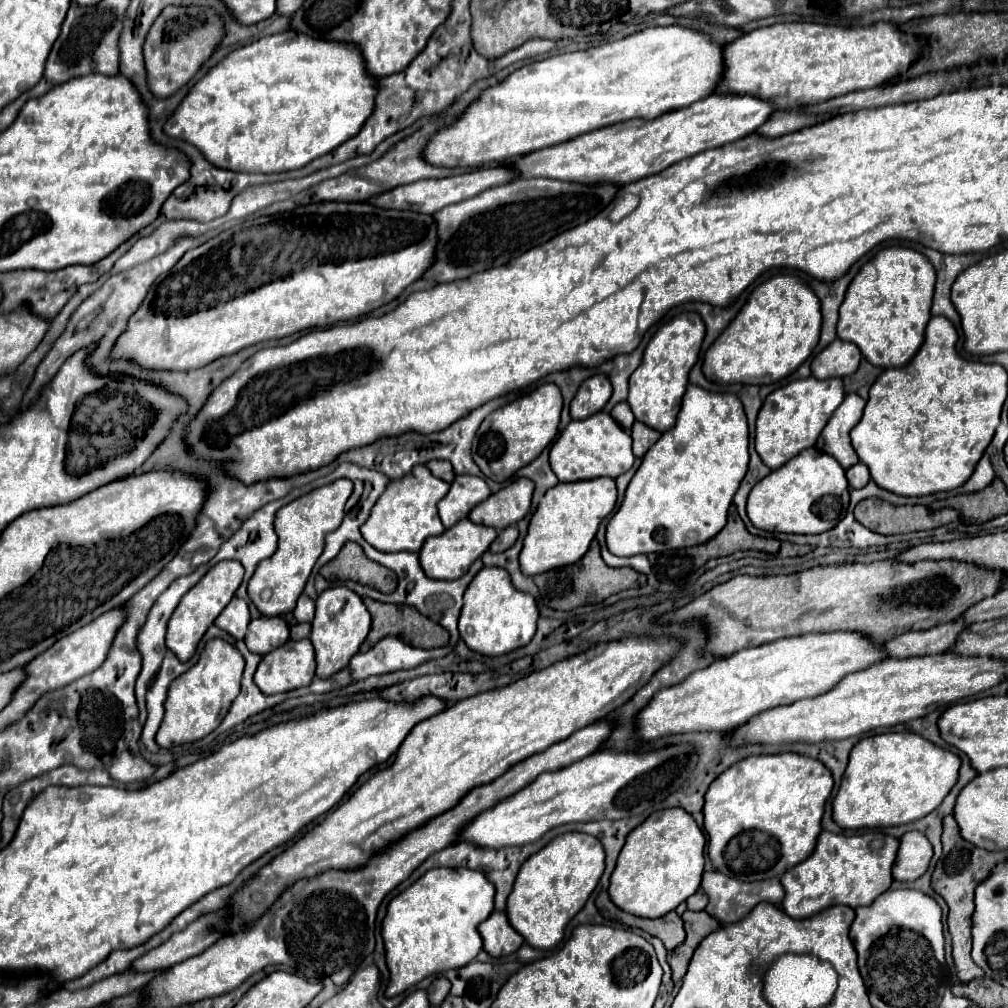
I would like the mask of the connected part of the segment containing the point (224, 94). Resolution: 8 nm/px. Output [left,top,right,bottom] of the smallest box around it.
[163,29,377,173]

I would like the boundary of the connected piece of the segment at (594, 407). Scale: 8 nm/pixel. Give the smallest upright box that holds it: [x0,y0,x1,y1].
[571,375,611,419]

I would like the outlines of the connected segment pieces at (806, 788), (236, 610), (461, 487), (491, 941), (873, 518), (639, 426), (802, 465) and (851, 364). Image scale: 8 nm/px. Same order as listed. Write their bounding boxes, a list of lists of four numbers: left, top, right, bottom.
[[703,753,831,881],[215,597,249,639],[439,475,491,529],[479,913,523,957],[853,499,959,535],[631,421,661,457],[747,449,849,535],[811,339,861,379]]

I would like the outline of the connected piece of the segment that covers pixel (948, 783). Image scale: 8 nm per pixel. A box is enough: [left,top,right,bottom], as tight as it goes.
[833,733,959,829]

